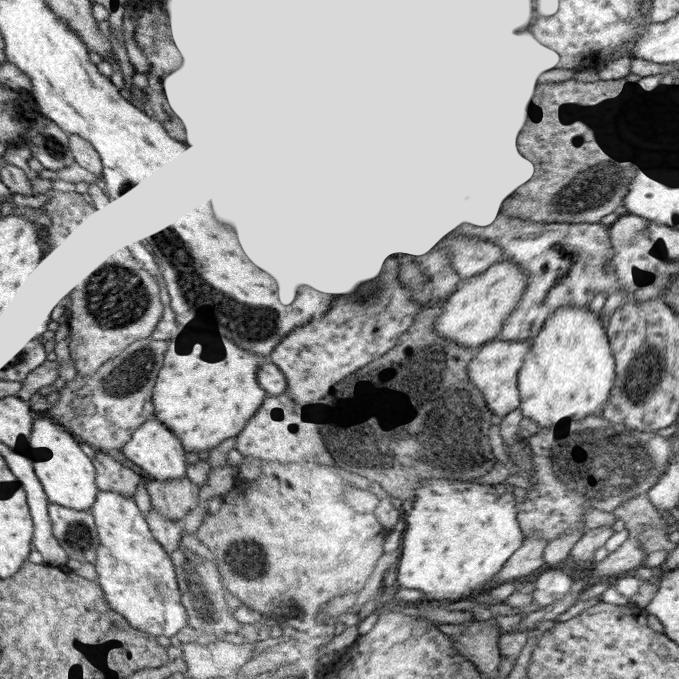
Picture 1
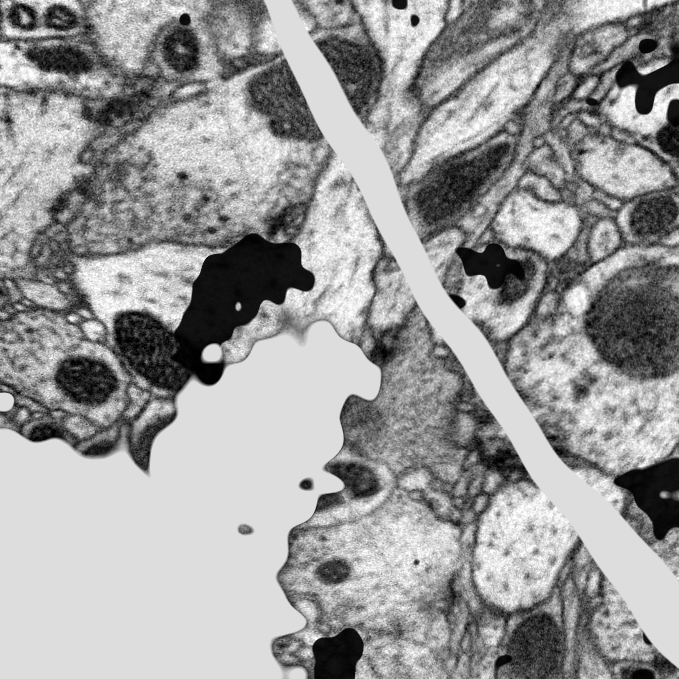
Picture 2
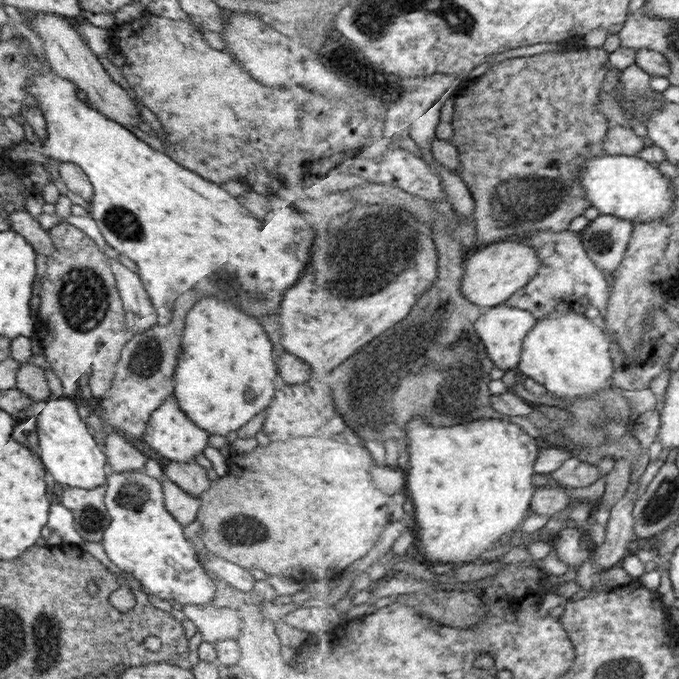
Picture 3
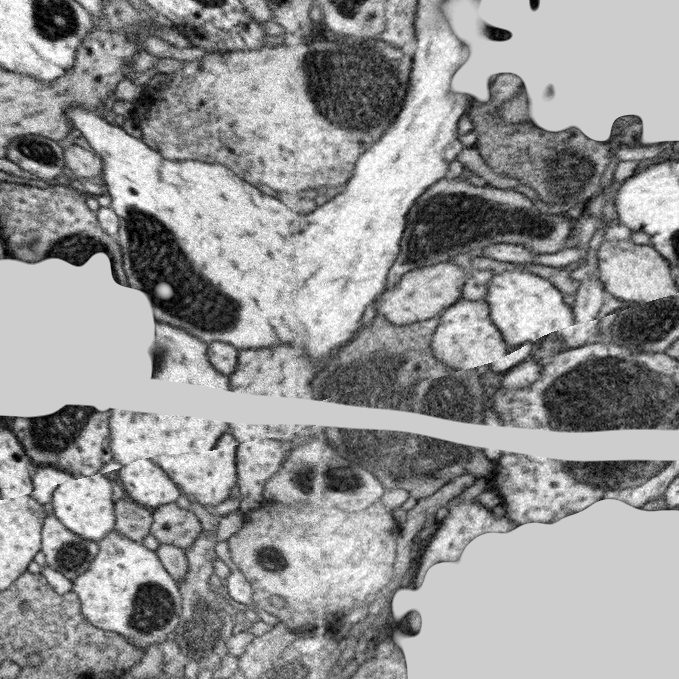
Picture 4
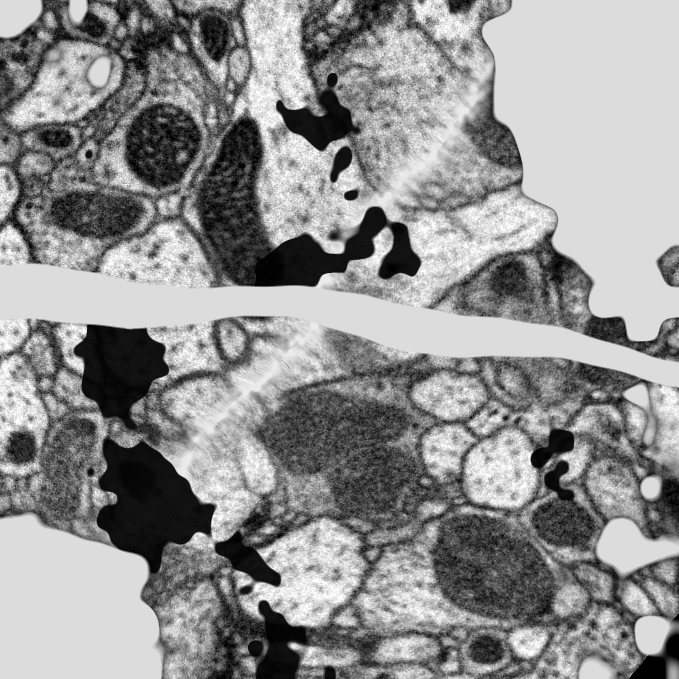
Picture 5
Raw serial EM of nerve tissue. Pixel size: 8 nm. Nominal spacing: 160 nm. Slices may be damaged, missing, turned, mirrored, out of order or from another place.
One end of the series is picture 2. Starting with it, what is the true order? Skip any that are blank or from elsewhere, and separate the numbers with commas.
2, 4, 5, 1, 3

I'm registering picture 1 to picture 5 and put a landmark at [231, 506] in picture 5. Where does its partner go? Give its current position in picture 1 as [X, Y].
[353, 539]

